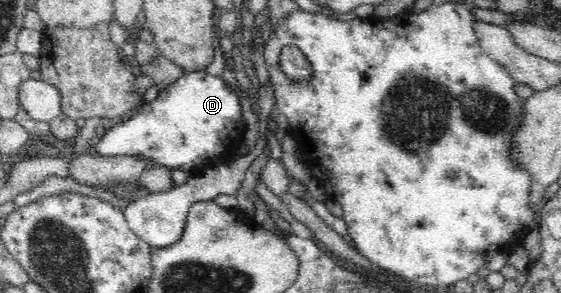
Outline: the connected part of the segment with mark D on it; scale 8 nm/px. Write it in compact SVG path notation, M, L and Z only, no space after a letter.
M205 70L194 71L160 90L154 102L144 102L138 114L107 129L89 154L142 155L171 170L192 172L238 154L242 148L243 124L239 97L226 81Z

